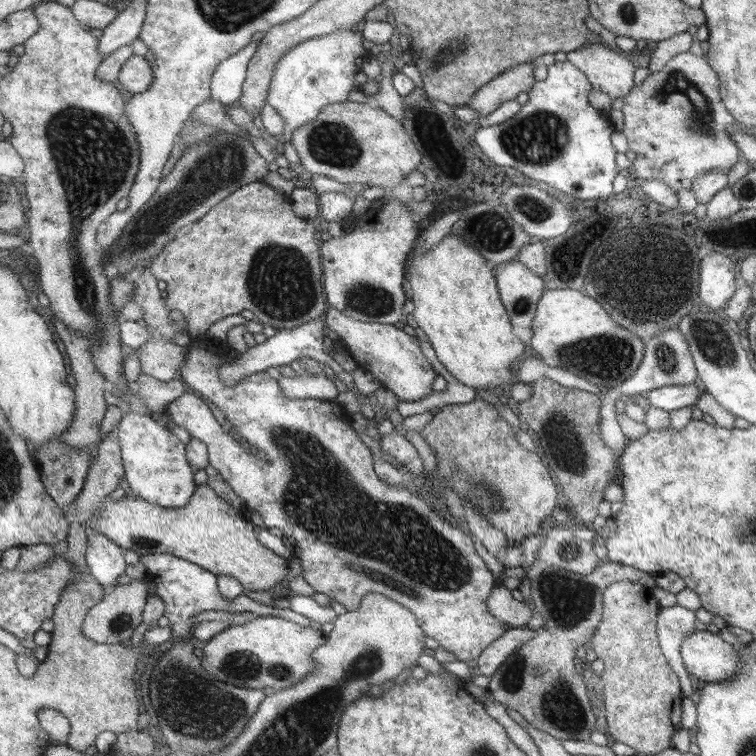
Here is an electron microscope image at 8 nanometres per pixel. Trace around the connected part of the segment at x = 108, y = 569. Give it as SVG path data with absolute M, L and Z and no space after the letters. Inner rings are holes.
M89 530L85 553L89 572L105 588L110 590L117 586L117 578L123 576L125 562L121 558L119 545L113 544L104 534Z

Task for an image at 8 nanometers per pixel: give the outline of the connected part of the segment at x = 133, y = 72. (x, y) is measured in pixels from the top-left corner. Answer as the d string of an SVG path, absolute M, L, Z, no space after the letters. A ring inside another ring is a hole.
M131 54L120 66L116 80L129 94L137 94L151 86L153 68L143 57Z

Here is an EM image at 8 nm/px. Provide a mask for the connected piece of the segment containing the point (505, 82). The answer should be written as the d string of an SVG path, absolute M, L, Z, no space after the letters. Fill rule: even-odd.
M526 62L502 72L480 87L468 100L467 106L478 112L479 116L486 117L501 103L513 100L519 92L528 92L536 82L533 79L532 68L531 62Z

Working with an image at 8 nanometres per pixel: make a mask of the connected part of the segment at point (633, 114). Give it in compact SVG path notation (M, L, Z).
M681 52L676 54L666 62L666 65L662 67L659 72L649 74L648 77L641 83L641 85L633 86L628 92L627 96L623 96L622 109L620 110L623 114L623 127L621 134L625 136L627 140L627 148L629 151L635 154L635 159L631 162L631 169L635 171L638 181L645 179L657 179L663 181L669 188L672 188L675 192L679 189L691 188L692 180L699 174L704 174L705 171L723 171L726 173L729 167L733 167L739 158L740 150L737 149L735 141L732 140L731 130L735 124L735 118L731 113L721 104L719 94L719 79L717 78L716 71L711 67L707 60L703 58L697 58L693 53Z

